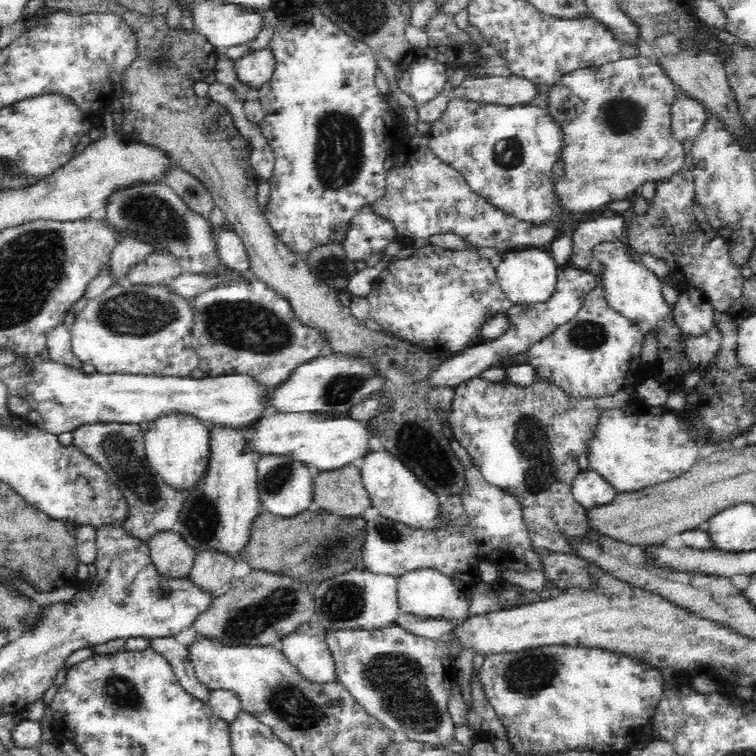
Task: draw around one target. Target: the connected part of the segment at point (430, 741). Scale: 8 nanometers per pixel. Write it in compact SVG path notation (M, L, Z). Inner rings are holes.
M392 622L384 628L328 631L328 645L336 659L339 682L357 698L358 705L384 723L386 728L404 732L408 740L423 742L427 746L445 747L453 739L455 722L448 713L447 705L455 666L446 639L429 640Z

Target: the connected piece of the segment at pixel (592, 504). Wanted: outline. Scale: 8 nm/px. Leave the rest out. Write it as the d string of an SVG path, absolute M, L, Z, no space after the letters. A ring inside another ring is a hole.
M588 468L573 480L572 494L584 508L593 509L610 504L620 492L601 474Z

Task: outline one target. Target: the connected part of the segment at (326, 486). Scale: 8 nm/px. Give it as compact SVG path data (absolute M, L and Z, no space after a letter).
M359 464L322 470L314 482L313 504L318 504L320 510L340 516L362 516L373 506Z

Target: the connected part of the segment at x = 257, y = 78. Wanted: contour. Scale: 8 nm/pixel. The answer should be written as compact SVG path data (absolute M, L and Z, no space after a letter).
M270 43L262 46L260 50L250 52L235 61L235 67L240 80L249 82L255 88L259 88L274 72L277 58Z

